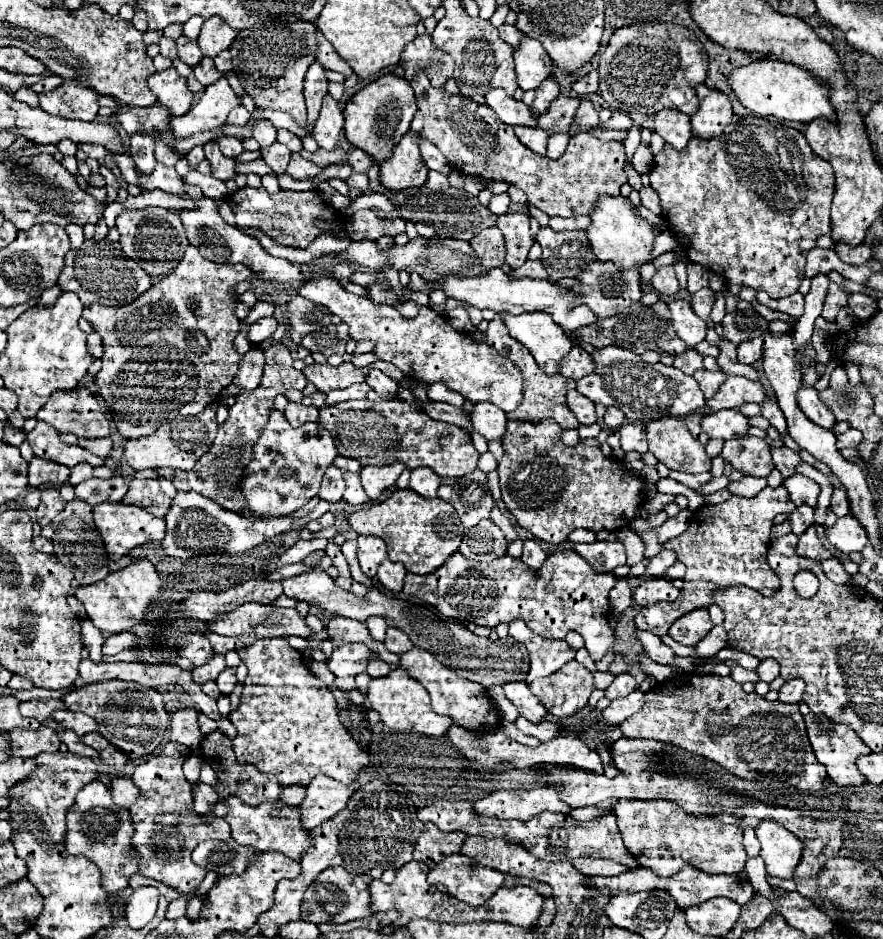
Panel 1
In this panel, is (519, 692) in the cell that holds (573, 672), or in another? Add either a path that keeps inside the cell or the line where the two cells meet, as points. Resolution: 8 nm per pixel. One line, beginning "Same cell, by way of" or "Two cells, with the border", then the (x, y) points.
Two cells, with the border (528, 684), (530, 690), (533, 692), (533, 695), (536, 695), (541, 700), (541, 703), (543, 703), (543, 705), (547, 708), (548, 712)

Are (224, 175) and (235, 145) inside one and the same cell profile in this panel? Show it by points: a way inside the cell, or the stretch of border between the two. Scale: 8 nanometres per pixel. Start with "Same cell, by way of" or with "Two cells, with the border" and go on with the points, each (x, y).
Two cells, with the border (216, 142), (218, 145), (218, 150), (221, 150), (221, 153), (225, 155), (226, 158), (236, 159)

